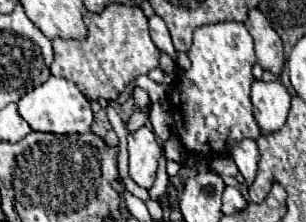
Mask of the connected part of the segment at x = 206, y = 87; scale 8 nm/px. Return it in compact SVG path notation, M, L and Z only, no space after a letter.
M225 21L199 27L189 49L191 67L181 75L179 89L171 93L175 131L189 155L213 157L213 137L221 137L221 155L229 153L241 139L259 139L261 131L253 119L249 89L253 83L253 65L257 63L253 39L243 23Z

